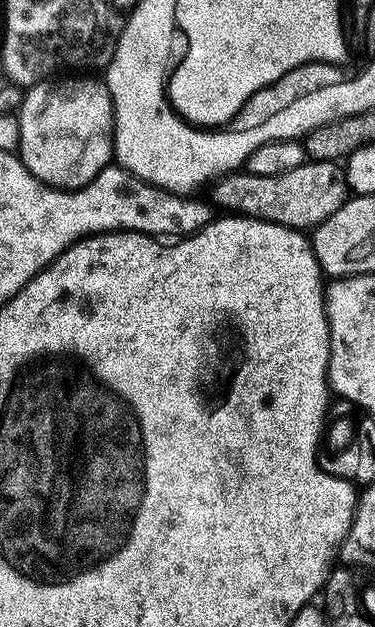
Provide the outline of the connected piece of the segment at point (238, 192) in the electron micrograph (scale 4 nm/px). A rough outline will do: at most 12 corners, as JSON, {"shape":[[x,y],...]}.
{"shape":[[344,169],[243,170],[210,199],[253,220],[314,229],[349,198]]}

